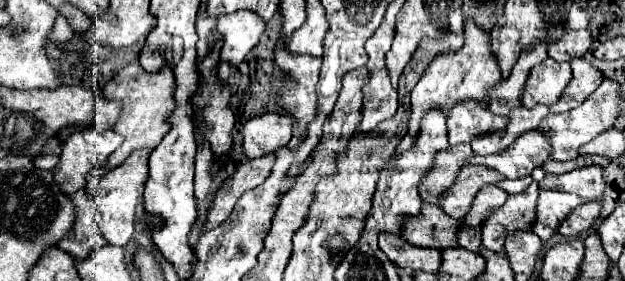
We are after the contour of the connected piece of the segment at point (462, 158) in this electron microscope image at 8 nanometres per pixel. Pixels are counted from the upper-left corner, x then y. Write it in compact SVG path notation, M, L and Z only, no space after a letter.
M457 144L437 152L431 170L427 172L425 180L421 180L419 186L421 198L437 204L437 196L441 196L445 188L449 188L449 184L457 178L459 168L469 162L469 156L473 156L469 144Z

